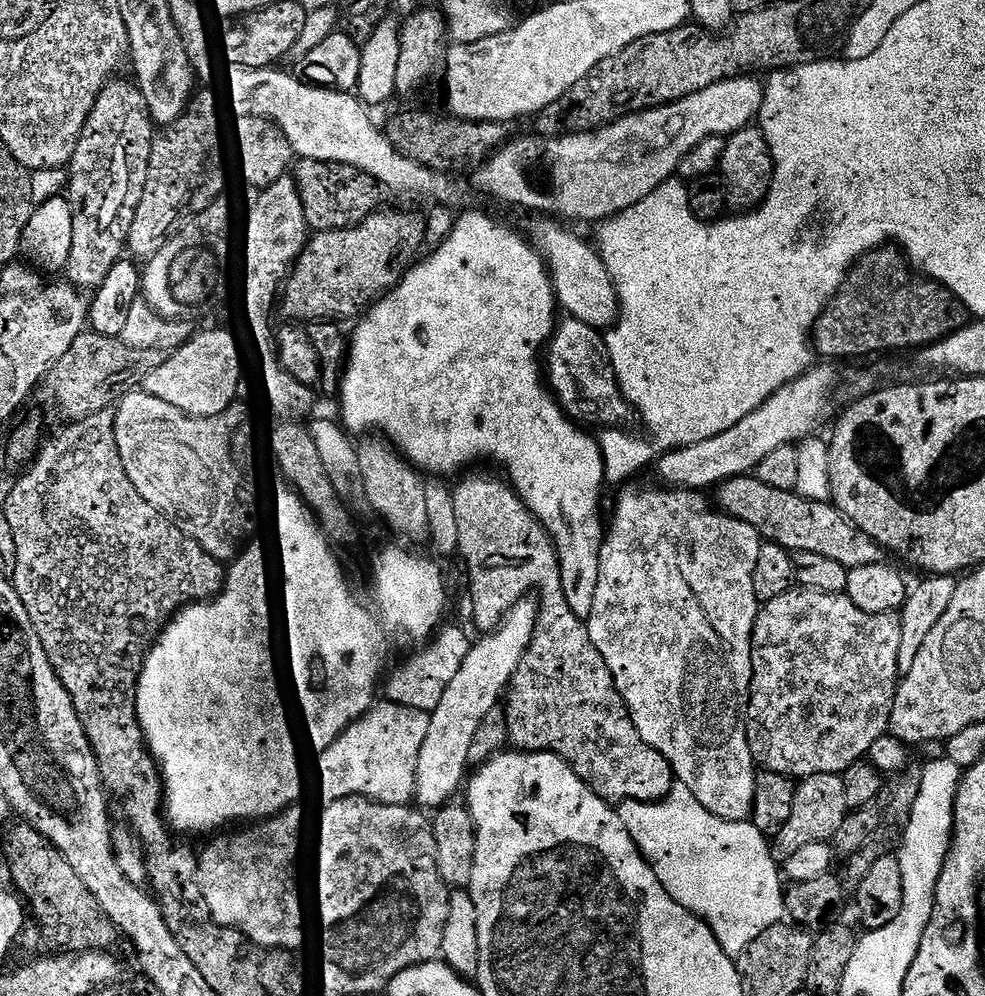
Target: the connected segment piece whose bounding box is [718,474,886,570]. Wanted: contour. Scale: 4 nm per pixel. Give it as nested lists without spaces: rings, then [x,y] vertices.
[[[754,474],[735,476],[719,485],[719,507],[736,520],[746,522],[760,531],[765,541],[773,540],[780,548],[789,548],[792,554],[809,552],[822,554],[822,558],[830,558],[840,562],[849,570],[882,564],[886,560],[886,549],[866,530],[862,530],[846,514],[842,514],[835,503],[823,500],[808,500],[799,491],[787,492],[778,490],[766,482],[762,482]]]

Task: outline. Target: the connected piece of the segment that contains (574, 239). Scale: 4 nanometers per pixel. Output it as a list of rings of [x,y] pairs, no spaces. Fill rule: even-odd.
[[[544,218],[536,232],[542,236],[543,253],[550,263],[552,283],[561,305],[569,308],[573,317],[579,318],[591,328],[608,330],[616,320],[616,307],[621,307],[621,290],[612,276],[608,264],[595,247],[592,248],[576,232],[571,232],[563,223]],[[561,224],[561,225],[560,225]]]

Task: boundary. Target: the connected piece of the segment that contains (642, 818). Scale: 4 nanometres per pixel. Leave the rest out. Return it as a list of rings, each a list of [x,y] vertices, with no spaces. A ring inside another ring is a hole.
[[[673,795],[659,802],[627,801],[622,808],[624,824],[648,863],[655,867],[656,874],[668,893],[686,910],[690,910],[712,927],[712,932],[728,956],[747,957],[748,949],[764,933],[777,927],[786,916],[786,884],[785,881],[780,881],[781,869],[776,869],[776,860],[768,849],[769,837],[762,835],[755,823],[748,820],[723,820],[712,814],[706,806],[702,806],[702,802],[698,802],[695,796],[683,795]]]

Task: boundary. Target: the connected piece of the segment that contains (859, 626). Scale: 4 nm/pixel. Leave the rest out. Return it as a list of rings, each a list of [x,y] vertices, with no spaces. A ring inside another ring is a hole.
[[[793,590],[783,596],[775,597],[772,609],[767,609],[766,612],[766,623],[762,628],[762,636],[764,632],[764,645],[759,645],[758,648],[758,667],[756,669],[756,674],[754,677],[754,691],[752,693],[752,702],[750,705],[750,716],[756,724],[760,727],[760,740],[758,736],[758,744],[764,747],[764,756],[762,752],[762,764],[767,771],[777,772],[783,776],[789,778],[795,778],[797,781],[802,781],[807,778],[807,776],[817,776],[818,774],[834,775],[840,776],[841,774],[847,772],[850,766],[861,763],[871,753],[874,742],[878,742],[878,738],[889,735],[890,725],[892,722],[892,707],[896,701],[896,693],[898,691],[898,677],[901,675],[899,668],[899,648],[900,648],[900,638],[901,638],[901,617],[896,614],[878,614],[877,616],[871,616],[866,614],[866,610],[858,610],[858,606],[854,606],[854,602],[848,599],[847,595],[836,595],[834,593],[822,593],[822,592],[809,592],[807,590]]]

